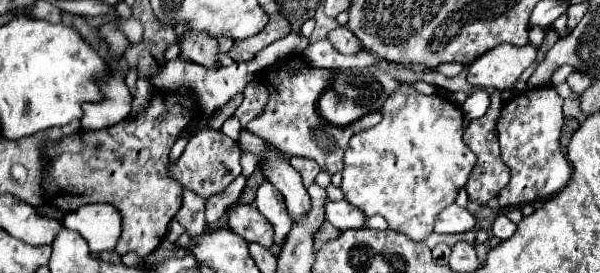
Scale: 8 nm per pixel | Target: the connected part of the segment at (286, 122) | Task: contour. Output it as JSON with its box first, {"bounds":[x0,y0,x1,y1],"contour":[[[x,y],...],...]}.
{"bounds":[244,54,382,174],"contour":[[[296,54],[264,68],[258,80],[264,82],[264,86],[268,86],[270,100],[268,106],[264,106],[264,114],[248,122],[244,128],[252,130],[252,134],[264,138],[266,142],[272,142],[272,146],[276,146],[288,156],[302,156],[316,160],[318,166],[328,174],[340,172],[344,166],[342,158],[344,158],[344,150],[348,148],[350,136],[372,128],[382,118],[380,114],[366,114],[364,118],[360,118],[360,122],[354,122],[352,126],[328,126],[328,122],[324,122],[324,118],[316,114],[316,98],[324,94],[324,86],[328,86],[328,78],[332,78],[332,70],[312,68],[302,56]]]}

